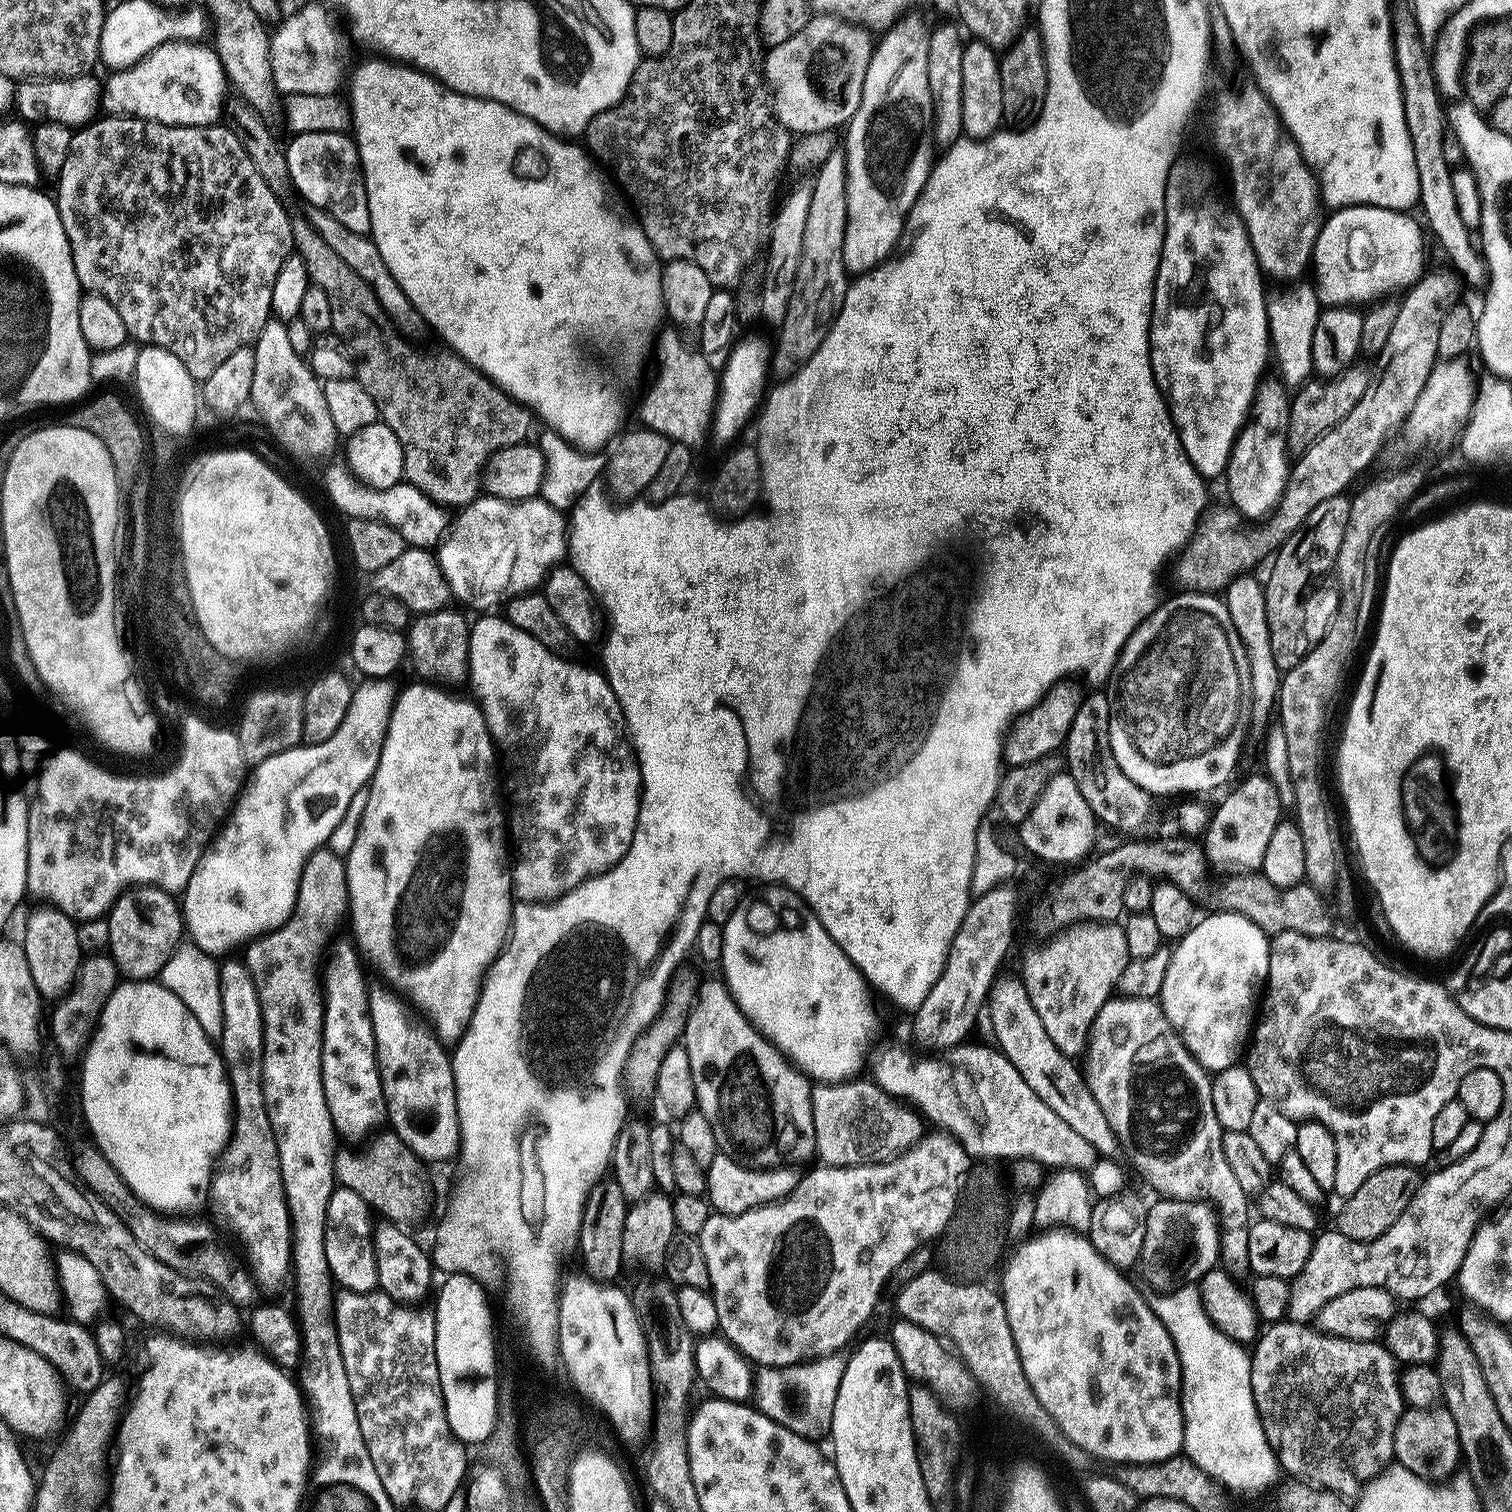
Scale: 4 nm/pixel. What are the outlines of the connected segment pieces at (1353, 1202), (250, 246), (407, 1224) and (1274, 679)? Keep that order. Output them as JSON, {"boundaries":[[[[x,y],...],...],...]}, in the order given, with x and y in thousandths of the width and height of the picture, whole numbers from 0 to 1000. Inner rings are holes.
{"boundaries":[[[[920,770],[914,774],[906,776],[903,782],[898,784],[898,787],[891,789],[888,792],[889,797],[884,804],[884,812],[892,819],[890,821],[901,824],[905,821],[910,820],[914,816],[917,816],[919,811],[922,811],[925,806],[927,806],[927,803],[931,801],[933,795],[939,786],[940,778],[937,775],[938,774],[931,770]]],[[[71,75],[69,79],[66,79],[62,79],[48,87],[46,99],[38,117],[40,125],[36,127],[37,138],[46,160],[52,187],[56,194],[70,197],[70,200],[78,205],[85,223],[91,228],[108,230],[123,242],[128,251],[134,253],[139,250],[139,247],[142,247],[144,242],[149,239],[155,231],[169,228],[172,220],[178,216],[177,209],[181,208],[181,187],[194,167],[192,140],[185,136],[186,130],[181,127],[176,118],[171,115],[165,102],[161,99],[161,93],[153,84],[146,85],[145,81],[137,85],[105,82],[103,79],[94,79],[84,75]]],[[[254,748],[248,752],[249,754],[239,765],[227,761],[222,763],[222,783],[236,788],[245,800],[254,799],[257,804],[255,805],[259,809],[272,813],[274,810],[280,810],[285,806],[286,798],[288,796],[288,788],[286,786],[285,779],[283,778],[284,772],[271,761],[269,757],[265,755],[261,749]]],[[[821,380],[817,382],[817,384],[815,384],[814,386],[812,386],[811,391],[809,392],[808,396],[811,401],[813,402],[814,411],[816,411],[816,415],[818,417],[819,421],[821,423],[823,428],[824,429],[824,435],[826,436],[827,443],[825,446],[825,449],[824,450],[824,455],[828,457],[828,479],[831,481],[834,481],[834,483],[838,482],[840,479],[840,476],[839,476],[839,473],[842,473],[843,469],[845,468],[845,466],[845,461],[847,460],[847,451],[848,449],[848,446],[845,443],[845,440],[843,440],[843,432],[840,430],[840,414],[837,414],[837,398],[836,397],[836,387],[832,383],[830,384],[830,380],[828,380]]]]}

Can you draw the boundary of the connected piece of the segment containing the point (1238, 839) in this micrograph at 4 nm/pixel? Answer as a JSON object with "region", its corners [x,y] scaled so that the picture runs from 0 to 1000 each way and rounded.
{"region":[[[837,511],[832,512],[824,515],[820,523],[813,524],[800,540],[796,551],[796,562],[802,572],[813,571],[821,575],[834,575],[837,560],[848,542],[847,538],[849,537],[849,534],[846,529],[845,518]]]}

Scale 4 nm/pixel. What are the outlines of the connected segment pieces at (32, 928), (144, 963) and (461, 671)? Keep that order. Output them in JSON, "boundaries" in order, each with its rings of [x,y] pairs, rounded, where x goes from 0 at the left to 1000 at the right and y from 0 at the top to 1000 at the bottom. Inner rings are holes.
{"boundaries":[[[[28,599],[19,608],[15,624],[17,628],[17,636],[20,636],[20,647],[30,662],[36,663],[43,659],[50,649],[54,637],[54,618],[51,609],[34,599]]],[[[91,586],[81,590],[70,606],[70,627],[77,638],[77,644],[83,649],[99,648],[105,646],[110,636],[120,624],[123,612],[117,593],[106,587]]],[[[297,401],[295,402],[291,402],[288,405],[282,405],[276,407],[274,409],[272,411],[271,416],[269,419],[269,429],[271,433],[271,437],[272,434],[272,438],[275,440],[275,444],[278,450],[282,451],[286,454],[290,454],[294,456],[302,456],[300,455],[303,454],[304,452],[309,453],[310,452],[311,448],[310,446],[310,433],[311,433],[311,410],[309,410],[304,405],[301,405],[301,401]]]]}

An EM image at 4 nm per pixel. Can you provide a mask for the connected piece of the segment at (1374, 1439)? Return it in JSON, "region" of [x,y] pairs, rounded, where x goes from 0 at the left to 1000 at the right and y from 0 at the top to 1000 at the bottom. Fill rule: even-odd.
{"region":[[[851,872],[841,874],[839,878],[833,882],[829,891],[827,894],[828,903],[827,903],[827,917],[831,928],[831,935],[833,936],[833,942],[839,952],[839,956],[842,958],[847,972],[854,974],[852,975],[859,975],[864,978],[872,984],[880,987],[884,987],[890,991],[894,989],[900,983],[901,980],[905,979],[914,974],[922,964],[922,946],[925,942],[925,938],[929,935],[929,923],[926,921],[926,912],[925,911],[925,900],[915,888],[910,886],[891,886],[884,884],[878,884],[876,881],[871,881],[870,878],[865,876],[857,876]]]}

